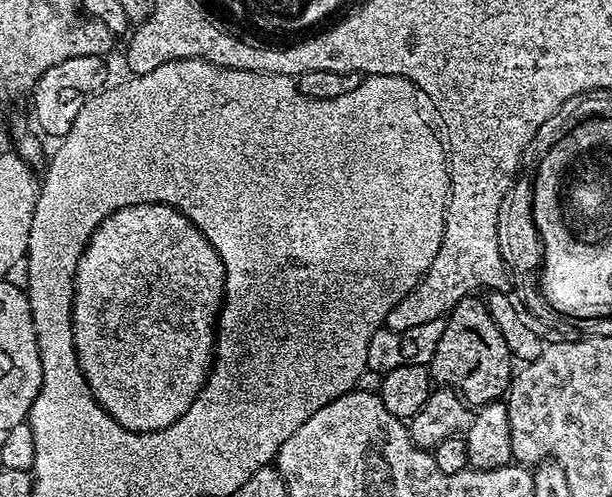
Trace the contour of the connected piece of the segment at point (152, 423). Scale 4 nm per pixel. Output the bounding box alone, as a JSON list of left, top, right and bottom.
[72,203,226,431]

